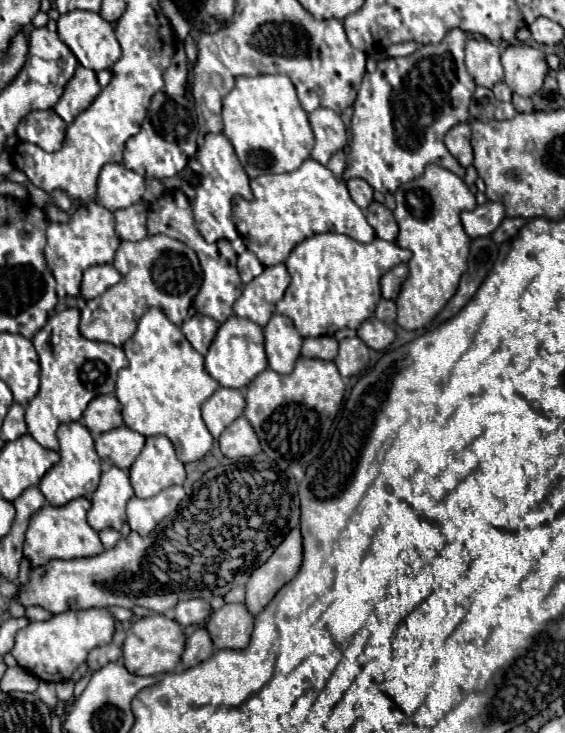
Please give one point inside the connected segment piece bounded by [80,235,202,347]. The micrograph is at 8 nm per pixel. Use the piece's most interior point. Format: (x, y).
(158, 271)

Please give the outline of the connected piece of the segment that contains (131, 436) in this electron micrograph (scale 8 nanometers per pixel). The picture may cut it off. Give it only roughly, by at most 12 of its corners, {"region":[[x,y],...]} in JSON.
{"region":[[126,425],[96,437],[106,465],[128,471],[144,437]]}

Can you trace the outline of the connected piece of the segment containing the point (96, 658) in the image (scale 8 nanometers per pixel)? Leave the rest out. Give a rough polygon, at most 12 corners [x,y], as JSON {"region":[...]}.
{"region":[[120,645],[94,649],[88,659],[88,671],[98,671],[108,663],[122,659]]}

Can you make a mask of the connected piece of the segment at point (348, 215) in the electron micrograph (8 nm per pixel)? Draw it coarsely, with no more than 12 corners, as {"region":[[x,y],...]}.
{"region":[[328,167],[250,182],[232,221],[264,267],[314,233],[374,229]]}

